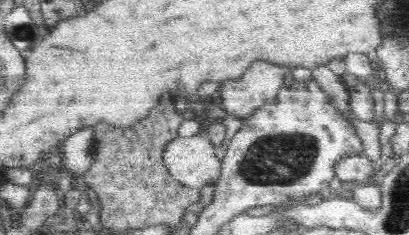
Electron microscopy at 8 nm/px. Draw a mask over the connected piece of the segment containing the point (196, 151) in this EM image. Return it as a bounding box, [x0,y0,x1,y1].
[163,133,221,190]

